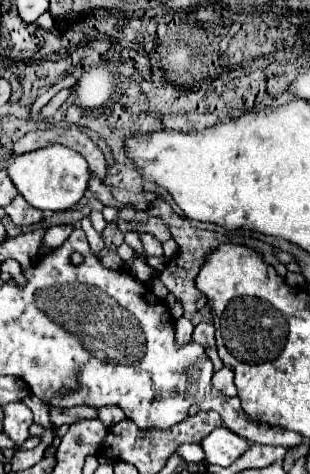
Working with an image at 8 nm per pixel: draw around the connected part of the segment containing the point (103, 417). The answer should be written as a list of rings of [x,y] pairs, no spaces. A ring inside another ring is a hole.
[[[101,406],[99,408],[99,420],[109,428],[109,426],[113,426],[115,422],[119,422],[119,420],[123,420],[125,418],[125,414],[123,414],[123,410],[119,408],[119,406]]]

